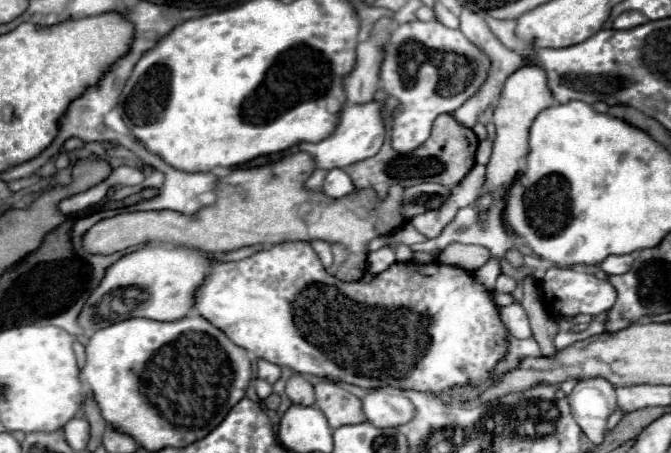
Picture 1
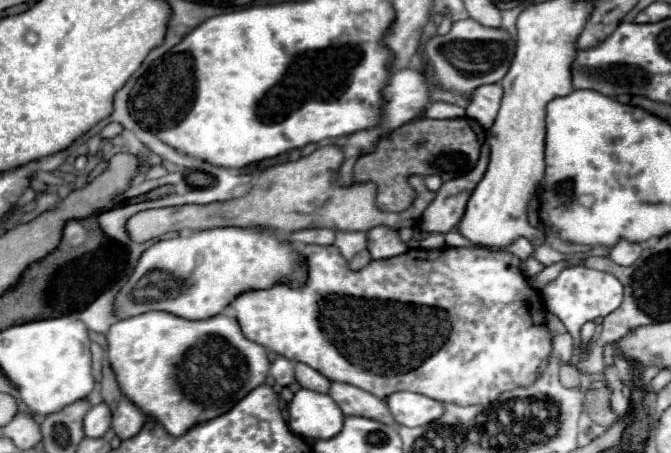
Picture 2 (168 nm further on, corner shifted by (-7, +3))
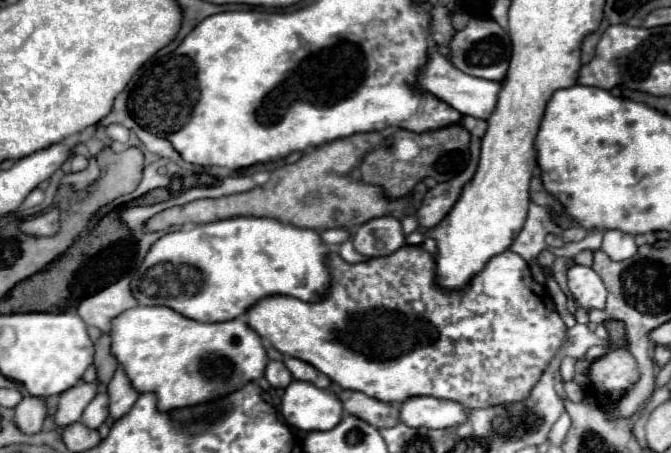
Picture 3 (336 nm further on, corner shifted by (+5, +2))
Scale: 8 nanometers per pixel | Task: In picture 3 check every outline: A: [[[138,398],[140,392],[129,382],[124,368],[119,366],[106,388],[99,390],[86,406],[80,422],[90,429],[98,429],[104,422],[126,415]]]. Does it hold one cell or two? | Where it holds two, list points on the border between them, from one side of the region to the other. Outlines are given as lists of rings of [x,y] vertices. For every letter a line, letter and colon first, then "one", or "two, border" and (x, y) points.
A: two, border (105, 388), (108, 396), (108, 417), (110, 420)

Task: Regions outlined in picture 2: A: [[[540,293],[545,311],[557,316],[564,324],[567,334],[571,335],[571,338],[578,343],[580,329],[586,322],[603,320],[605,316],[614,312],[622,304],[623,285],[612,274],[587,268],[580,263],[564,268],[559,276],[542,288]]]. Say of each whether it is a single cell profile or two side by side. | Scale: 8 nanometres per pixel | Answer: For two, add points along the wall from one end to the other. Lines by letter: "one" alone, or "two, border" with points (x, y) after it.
A: one

